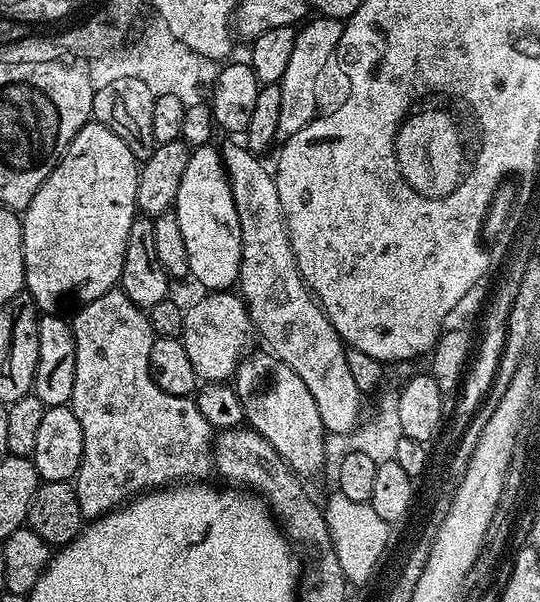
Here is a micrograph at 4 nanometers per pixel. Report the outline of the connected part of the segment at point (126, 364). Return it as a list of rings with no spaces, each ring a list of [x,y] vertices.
[[[112,289],[97,297],[97,301],[82,304],[74,315],[70,325],[77,345],[77,373],[69,406],[77,421],[81,421],[83,434],[83,460],[73,484],[84,520],[100,519],[148,491],[180,481],[199,481],[212,474],[213,428],[209,421],[201,417],[194,398],[165,394],[157,389],[149,373],[149,349],[153,349],[157,336],[147,320],[147,311],[129,301],[123,290]]]

